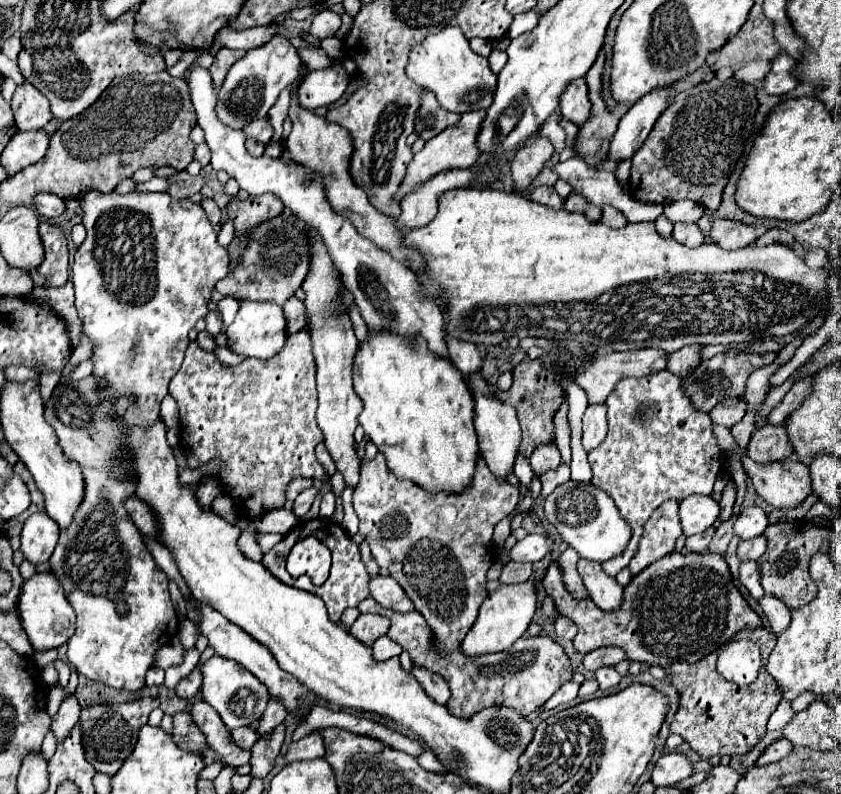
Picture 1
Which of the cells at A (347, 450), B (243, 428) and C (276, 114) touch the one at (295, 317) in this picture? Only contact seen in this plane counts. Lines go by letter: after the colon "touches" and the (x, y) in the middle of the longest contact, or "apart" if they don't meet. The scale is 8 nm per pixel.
A: touches (306, 309)
B: touches (300, 329)
C: apart

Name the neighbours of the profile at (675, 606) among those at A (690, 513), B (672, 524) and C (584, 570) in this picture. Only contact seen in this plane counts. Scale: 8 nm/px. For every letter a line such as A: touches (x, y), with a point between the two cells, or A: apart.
A: touches (699, 532)
B: touches (653, 562)
C: touches (605, 610)

